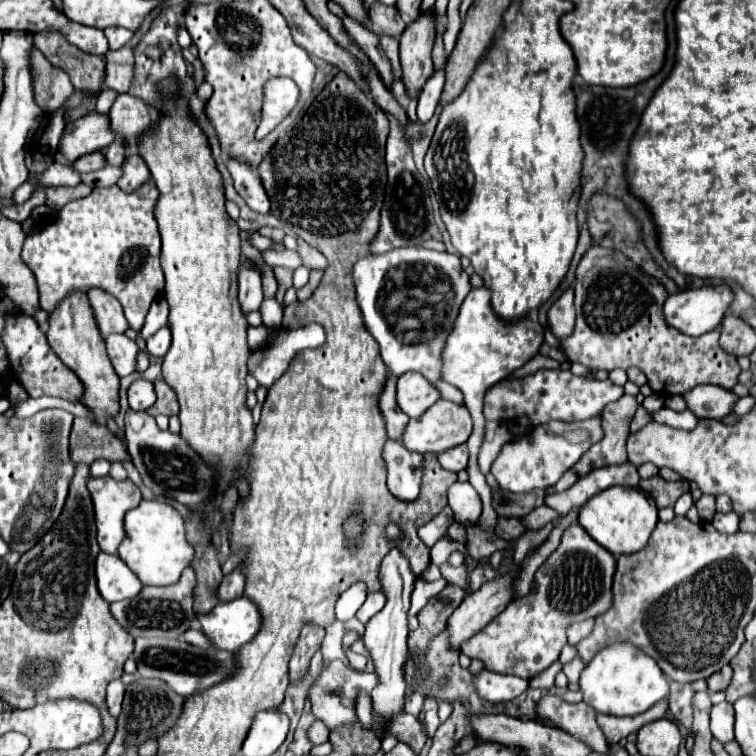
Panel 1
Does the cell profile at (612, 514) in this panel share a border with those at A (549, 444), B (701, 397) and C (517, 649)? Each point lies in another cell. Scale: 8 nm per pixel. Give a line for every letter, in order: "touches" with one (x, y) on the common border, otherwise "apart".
A: apart
B: apart
C: touches (595, 540)

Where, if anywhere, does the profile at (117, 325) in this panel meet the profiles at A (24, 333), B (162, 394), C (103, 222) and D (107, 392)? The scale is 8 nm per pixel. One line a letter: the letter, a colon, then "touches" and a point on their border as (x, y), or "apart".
A: apart
B: apart
C: touches (116, 298)
D: touches (93, 314)

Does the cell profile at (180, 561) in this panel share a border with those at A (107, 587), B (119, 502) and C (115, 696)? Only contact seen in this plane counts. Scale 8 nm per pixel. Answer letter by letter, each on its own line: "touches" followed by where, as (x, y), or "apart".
A: touches (130, 569)
B: touches (123, 524)
C: apart

